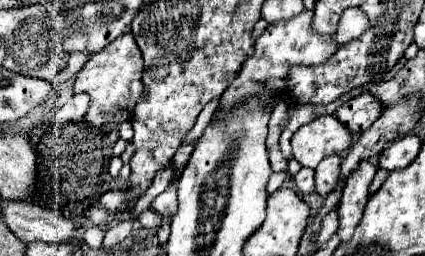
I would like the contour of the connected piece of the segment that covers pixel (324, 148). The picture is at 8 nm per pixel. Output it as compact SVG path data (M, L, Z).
M323 115L295 131L291 139L293 159L297 159L303 167L315 169L321 159L347 151L351 143L351 131L343 127L343 123L339 123L337 117Z

